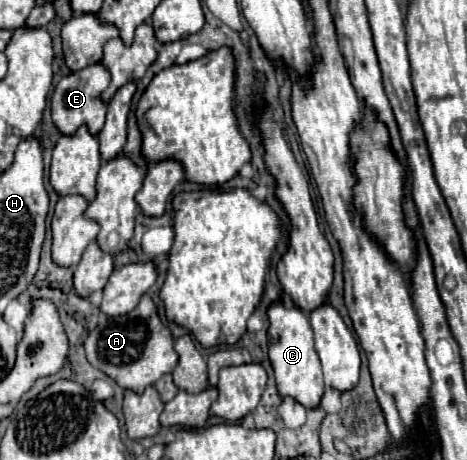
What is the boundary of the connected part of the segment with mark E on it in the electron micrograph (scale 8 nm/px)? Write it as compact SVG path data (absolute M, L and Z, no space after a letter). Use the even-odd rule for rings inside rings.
M92 64L92 66L86 66L84 70L64 76L56 84L50 100L50 112L52 112L52 122L56 130L64 136L72 136L80 126L86 126L90 134L98 136L106 118L106 104L100 100L100 94L102 90L108 88L108 84L110 84L110 74L102 64Z

